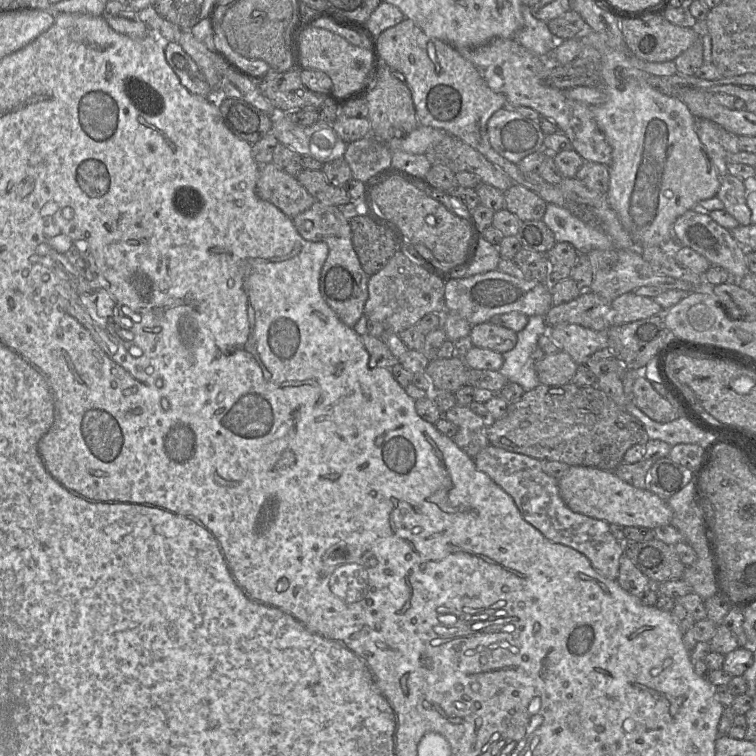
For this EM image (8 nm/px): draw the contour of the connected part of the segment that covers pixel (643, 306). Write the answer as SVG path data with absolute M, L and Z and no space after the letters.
M628 292L611 302L609 327L635 322L663 313L662 307L653 298Z

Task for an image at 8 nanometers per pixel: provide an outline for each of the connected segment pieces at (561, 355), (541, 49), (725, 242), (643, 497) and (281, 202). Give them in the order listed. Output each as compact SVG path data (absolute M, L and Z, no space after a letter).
M564 351L545 355L535 364L540 384L547 386L563 386L571 383L577 368L578 364Z
M522 4L521 10L524 25L515 34L514 40L539 57L549 57L559 39L549 30L548 22L536 19L532 15L530 7Z
M695 208L681 215L673 225L672 235L679 245L690 247L704 256L711 265L725 269L732 281L739 281L751 273L746 262L747 250L737 242L731 230L720 226L706 211Z
M570 466L558 480L560 496L574 512L623 527L655 529L671 524L673 512L667 500L648 489L636 488L621 480L614 471L594 467Z
M273 162L259 164L256 194L291 219L316 202L296 177L284 172Z

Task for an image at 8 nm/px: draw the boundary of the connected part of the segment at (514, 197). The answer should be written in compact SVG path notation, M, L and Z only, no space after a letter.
M513 184L504 191L505 209L516 215L522 222L541 220L547 203L535 192Z

